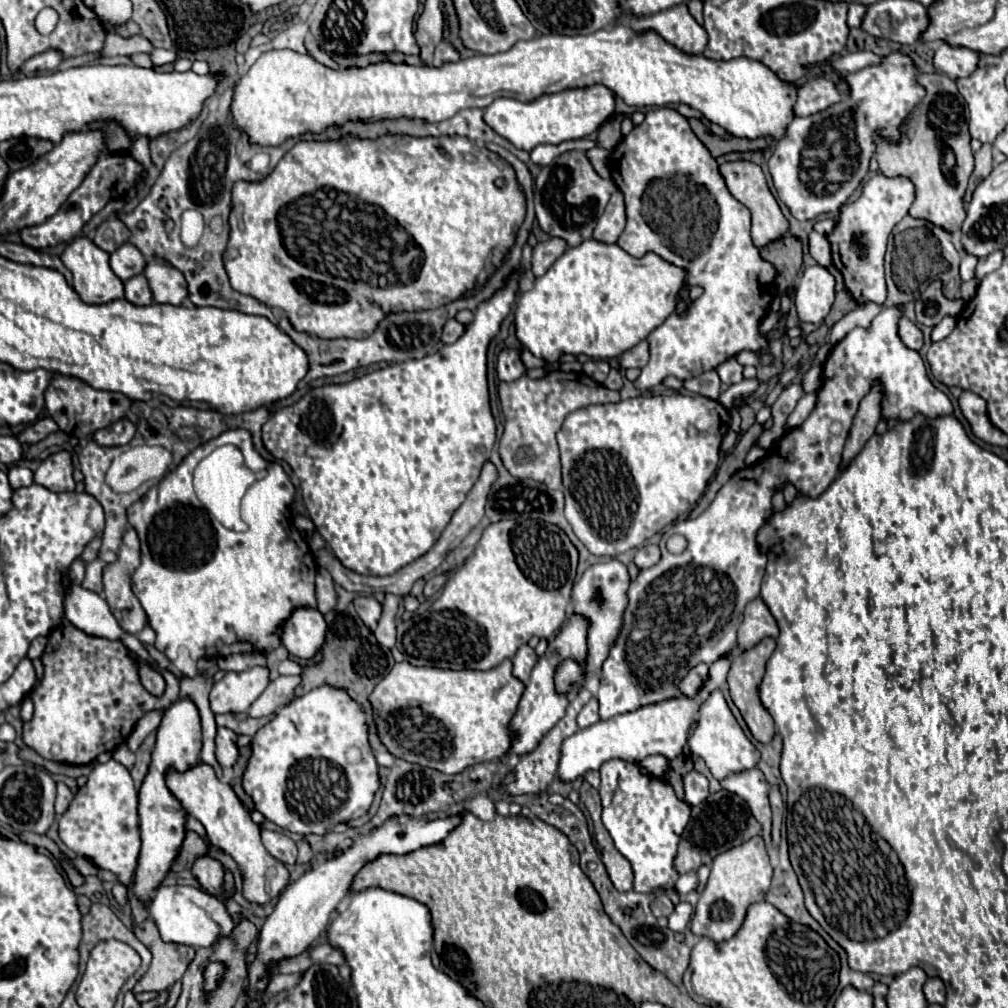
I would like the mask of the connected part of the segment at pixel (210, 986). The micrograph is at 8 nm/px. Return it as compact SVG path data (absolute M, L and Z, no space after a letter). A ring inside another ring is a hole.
M219 962L207 964L205 972L203 972L203 992L207 992L207 994L215 992L215 988L219 988L219 984L223 982L225 972L227 972L225 964L219 964Z

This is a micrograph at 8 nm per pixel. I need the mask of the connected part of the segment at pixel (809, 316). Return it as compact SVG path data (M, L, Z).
M819 264L803 270L795 286L795 308L801 322L823 324L835 300L835 278Z

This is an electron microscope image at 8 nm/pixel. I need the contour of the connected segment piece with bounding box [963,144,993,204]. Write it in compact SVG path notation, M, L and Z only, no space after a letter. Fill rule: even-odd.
M983 144L983 146L975 152L975 170L973 170L973 174L971 174L967 192L965 192L965 196L963 196L965 204L969 202L975 186L977 186L985 176L989 176L989 172L991 172L991 164L993 164L993 160L991 160L991 150L993 150L991 144Z

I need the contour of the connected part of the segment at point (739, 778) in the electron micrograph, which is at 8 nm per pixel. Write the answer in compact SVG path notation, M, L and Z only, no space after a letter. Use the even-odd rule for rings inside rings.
M753 768L753 770L733 774L727 780L723 780L721 784L725 790L735 792L749 804L751 814L763 826L761 836L765 840L765 846L771 848L771 808L769 808L769 798L767 798L769 782L761 774L761 770Z

